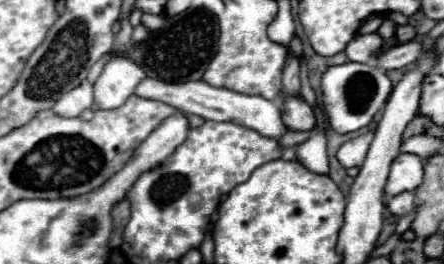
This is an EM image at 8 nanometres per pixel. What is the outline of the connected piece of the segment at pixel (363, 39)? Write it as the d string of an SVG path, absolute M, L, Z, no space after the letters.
M377 34L355 36L345 48L345 54L351 62L366 63L379 46L383 46L383 40Z

